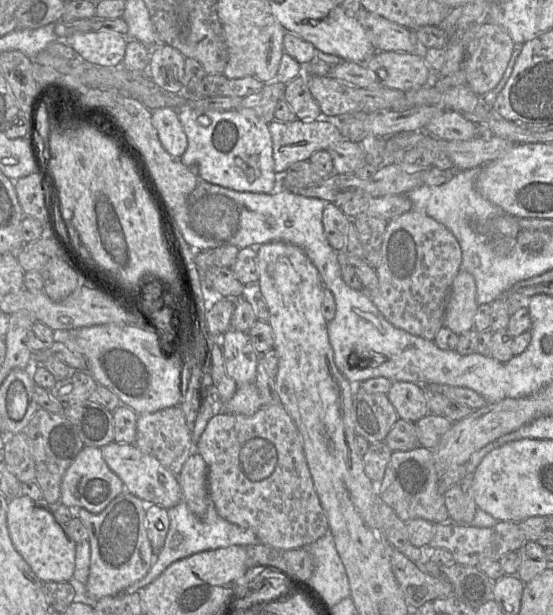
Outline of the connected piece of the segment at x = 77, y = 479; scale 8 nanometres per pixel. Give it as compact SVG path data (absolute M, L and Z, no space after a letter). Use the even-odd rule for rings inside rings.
M85 445L63 476L60 503L66 507L83 508L90 513L99 514L124 490L122 480L105 462L101 448Z

